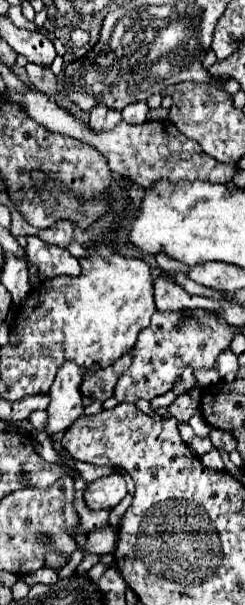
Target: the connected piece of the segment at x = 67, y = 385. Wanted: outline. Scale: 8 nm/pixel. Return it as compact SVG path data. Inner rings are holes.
M64 363L56 373L54 385L50 389L50 403L48 403L48 421L46 433L52 437L54 433L66 431L76 419L84 415L82 395L80 395L80 381L82 371L76 363Z

